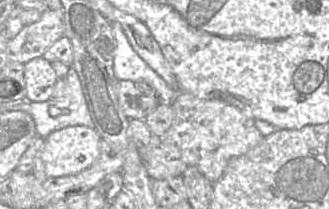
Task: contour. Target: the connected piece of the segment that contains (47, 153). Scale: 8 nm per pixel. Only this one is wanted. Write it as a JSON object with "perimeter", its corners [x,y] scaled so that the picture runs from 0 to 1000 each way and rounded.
{"perimeter":[[[210,603],[170,622],[134,660],[131,703],[106,766],[97,828],[119,866],[231,837],[283,789],[304,732],[307,660],[283,608]]]}

